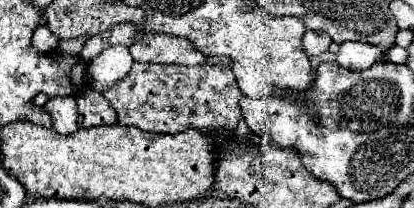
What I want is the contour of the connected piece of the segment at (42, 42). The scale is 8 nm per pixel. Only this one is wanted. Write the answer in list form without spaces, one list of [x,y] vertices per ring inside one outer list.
[[[46,25],[39,26],[32,38],[34,49],[39,52],[53,52],[58,47],[58,41]]]

